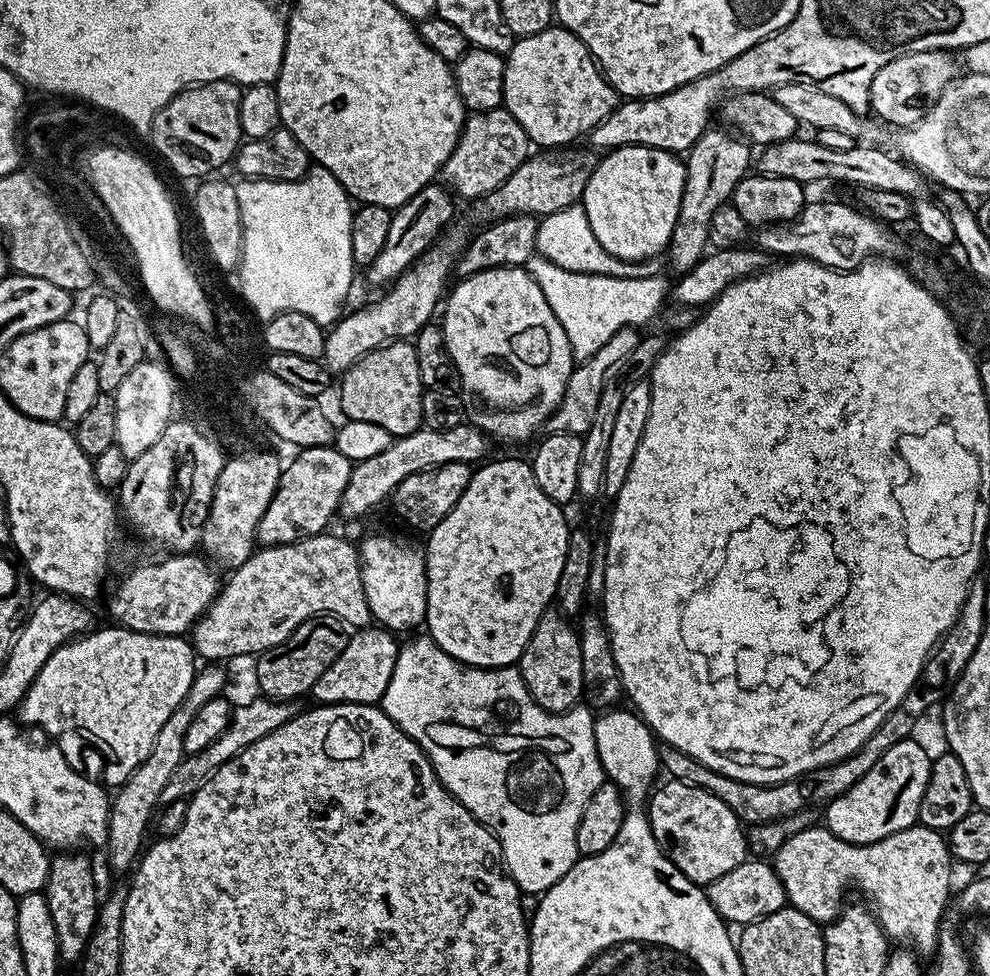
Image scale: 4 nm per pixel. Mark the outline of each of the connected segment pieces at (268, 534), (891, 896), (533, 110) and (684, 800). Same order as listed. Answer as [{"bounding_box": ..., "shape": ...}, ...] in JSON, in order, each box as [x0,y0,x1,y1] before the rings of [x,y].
[{"bounding_box":[257,446,353,548],"shape":[[[334,446],[305,448],[295,453],[292,461],[287,461],[281,471],[278,490],[266,506],[266,514],[258,522],[257,545],[273,548],[279,544],[292,544],[295,540],[305,540],[308,536],[318,536],[337,515],[342,490],[350,482],[353,461],[346,458]]]},{"bounding_box":[774,826,954,957],"shape":[[[809,826],[800,832],[796,832],[792,836],[788,836],[786,842],[782,842],[782,846],[774,853],[774,867],[784,887],[784,895],[787,903],[791,905],[791,907],[797,908],[802,914],[806,914],[811,920],[816,921],[816,923],[821,926],[830,924],[835,920],[836,915],[840,912],[842,905],[845,903],[844,891],[853,884],[854,887],[861,888],[861,890],[869,896],[867,899],[870,901],[871,907],[875,911],[876,918],[884,925],[884,932],[889,938],[893,941],[900,940],[896,942],[907,946],[911,951],[919,954],[921,957],[931,957],[936,951],[936,943],[940,937],[940,929],[942,927],[942,921],[940,921],[940,919],[944,916],[944,907],[946,907],[947,904],[949,907],[950,897],[954,892],[954,887],[952,888],[952,864],[954,865],[954,857],[951,848],[948,846],[945,833],[935,832],[934,829],[923,826],[913,826],[906,830],[898,830],[898,834],[890,834],[886,838],[882,838],[873,844],[851,844],[835,836],[827,826],[816,827],[817,826]]]},{"bounding_box":[503,26,618,150],"shape":[[[553,26],[533,36],[519,37],[512,49],[506,54],[504,74],[503,107],[526,130],[529,141],[533,145],[541,144],[541,149],[556,150],[568,146],[571,140],[579,136],[587,137],[598,122],[602,122],[618,103],[618,93],[610,85],[608,79],[600,71],[596,60],[586,50],[586,46],[568,29]]]},{"bounding_box":[646,779,749,886],"shape":[[[669,779],[667,783],[661,783],[653,791],[646,811],[658,846],[683,876],[690,878],[690,882],[707,886],[749,859],[745,825],[722,798],[677,780]]]}]

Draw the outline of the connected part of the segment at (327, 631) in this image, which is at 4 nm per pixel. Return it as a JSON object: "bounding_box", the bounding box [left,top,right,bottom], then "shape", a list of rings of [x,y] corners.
{"bounding_box":[256,614,350,702],"shape":[[[321,614],[312,619],[302,622],[278,646],[267,648],[265,652],[259,653],[256,664],[256,684],[261,688],[263,695],[270,700],[281,702],[292,702],[295,696],[307,697],[311,693],[314,682],[326,674],[326,670],[346,650],[350,632],[344,621],[337,616]]]}

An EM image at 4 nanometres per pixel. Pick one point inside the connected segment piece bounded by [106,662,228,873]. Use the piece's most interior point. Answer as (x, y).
(131, 810)

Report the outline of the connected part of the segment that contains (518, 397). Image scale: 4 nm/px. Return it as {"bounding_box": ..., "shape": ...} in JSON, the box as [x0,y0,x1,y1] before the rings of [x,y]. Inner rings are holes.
{"bounding_box":[442,267,574,441],"shape":[[[523,267],[482,270],[473,276],[463,277],[459,283],[460,285],[453,292],[451,289],[447,293],[446,299],[443,301],[442,312],[444,308],[444,320],[442,319],[442,327],[444,329],[446,350],[460,375],[459,394],[464,399],[464,415],[467,423],[480,429],[485,436],[493,441],[528,440],[539,428],[543,429],[547,425],[550,414],[562,402],[562,394],[566,390],[566,382],[570,378],[574,367],[574,357],[570,350],[570,342],[566,338],[566,330],[562,330],[562,322],[558,322],[558,318],[554,318],[554,310],[550,310],[550,302],[546,302],[546,294],[542,294],[542,290],[538,290],[538,282],[534,282],[534,278],[530,278],[530,274],[524,271]]]}

